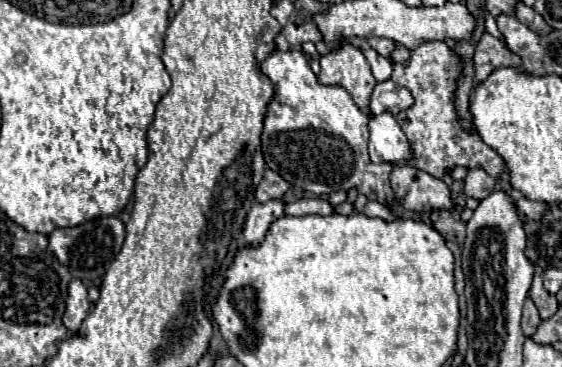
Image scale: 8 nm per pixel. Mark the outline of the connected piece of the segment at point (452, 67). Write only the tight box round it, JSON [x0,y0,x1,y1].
[391,42,503,178]

